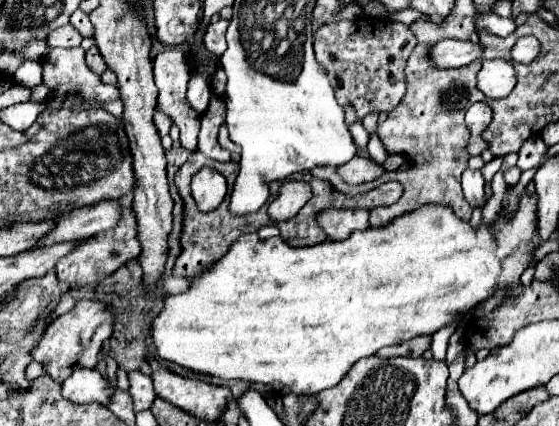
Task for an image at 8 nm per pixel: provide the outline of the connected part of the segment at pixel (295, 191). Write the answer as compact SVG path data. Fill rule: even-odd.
M290 181L280 187L278 197L268 205L268 215L272 221L284 221L290 219L300 211L304 201L310 197L310 187L304 181Z

